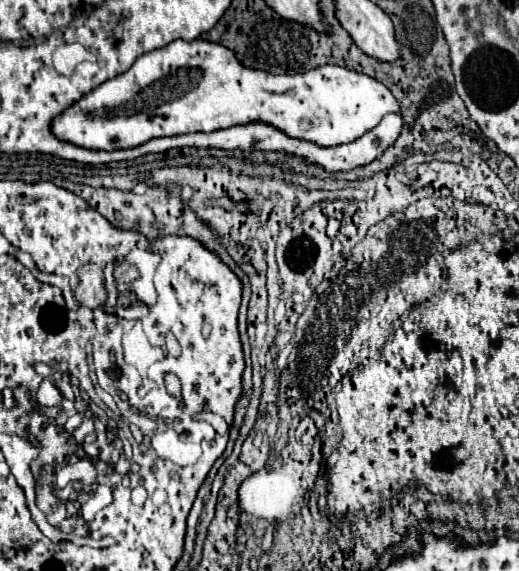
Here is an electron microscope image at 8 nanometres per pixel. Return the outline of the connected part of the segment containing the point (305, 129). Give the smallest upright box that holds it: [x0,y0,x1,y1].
[51,39,399,149]

